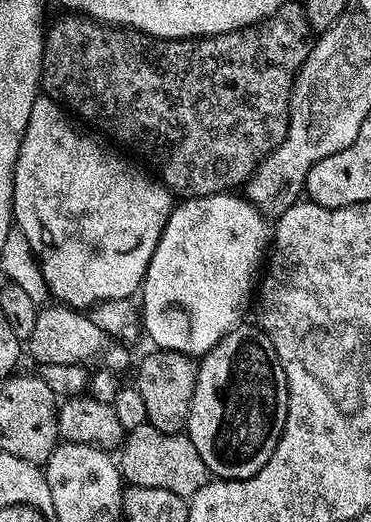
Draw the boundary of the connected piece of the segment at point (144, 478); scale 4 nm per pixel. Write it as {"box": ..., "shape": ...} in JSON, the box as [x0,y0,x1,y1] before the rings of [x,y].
{"box":[118,424,210,499],"shape":[[[150,424],[127,430],[124,444],[118,450],[120,474],[128,485],[174,491],[174,495],[191,499],[210,479],[198,447],[183,432],[163,433]]]}

